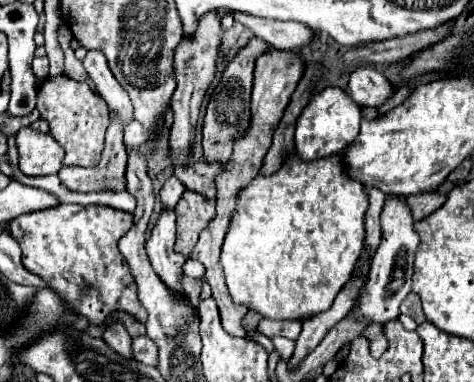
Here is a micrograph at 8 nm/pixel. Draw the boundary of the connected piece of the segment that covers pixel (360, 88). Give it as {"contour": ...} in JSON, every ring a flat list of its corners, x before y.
{"contour":[[359,66,349,76,349,94,361,106,379,108,395,90,389,80,373,66]]}

